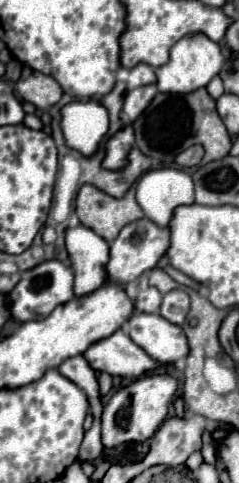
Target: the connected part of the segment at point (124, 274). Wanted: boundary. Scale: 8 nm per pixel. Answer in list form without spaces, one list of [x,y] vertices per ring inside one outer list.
[[[141,218],[133,224],[127,224],[119,236],[111,242],[111,254],[109,254],[109,262],[105,266],[107,270],[107,280],[113,282],[133,282],[137,276],[141,276],[143,272],[151,270],[157,266],[159,258],[165,254],[169,246],[169,230],[167,228],[157,228],[151,220]]]

